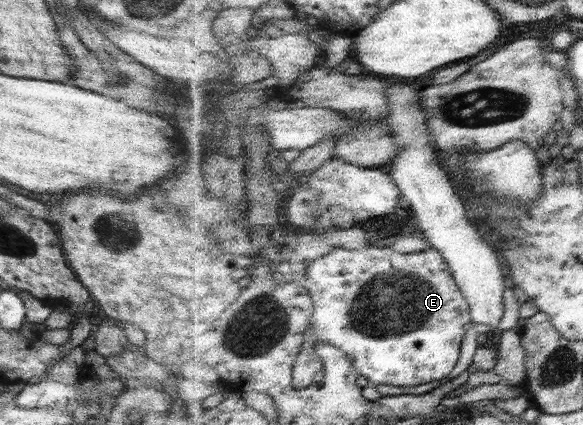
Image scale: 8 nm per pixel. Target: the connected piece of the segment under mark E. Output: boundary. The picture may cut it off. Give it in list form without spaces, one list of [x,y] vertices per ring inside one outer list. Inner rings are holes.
[[[369,245],[355,251],[337,247],[308,264],[303,286],[311,292],[315,309],[305,333],[306,343],[294,366],[295,388],[309,388],[325,379],[323,361],[315,353],[315,345],[319,341],[343,350],[351,360],[351,365],[376,389],[379,385],[413,387],[439,382],[458,366],[465,333],[475,325],[470,303],[456,282],[450,264],[435,248],[419,253],[397,253],[389,247],[381,249]]]

